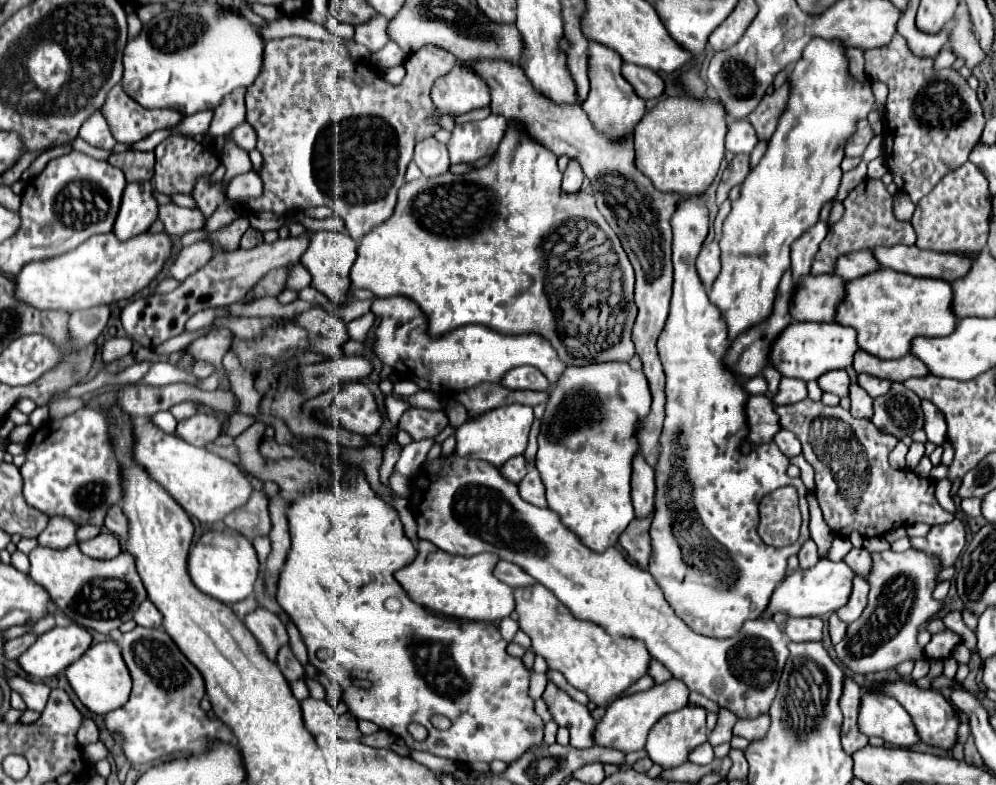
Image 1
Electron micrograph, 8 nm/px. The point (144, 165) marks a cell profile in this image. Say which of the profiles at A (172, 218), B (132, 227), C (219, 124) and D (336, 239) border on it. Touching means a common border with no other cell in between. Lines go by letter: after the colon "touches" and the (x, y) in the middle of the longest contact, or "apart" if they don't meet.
A: apart
B: touches (138, 181)
C: apart
D: apart

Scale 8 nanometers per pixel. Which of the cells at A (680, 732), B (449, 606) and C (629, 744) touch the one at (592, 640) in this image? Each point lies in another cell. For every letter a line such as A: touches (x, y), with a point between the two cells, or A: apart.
A: apart
B: touches (514, 600)
C: touches (613, 702)

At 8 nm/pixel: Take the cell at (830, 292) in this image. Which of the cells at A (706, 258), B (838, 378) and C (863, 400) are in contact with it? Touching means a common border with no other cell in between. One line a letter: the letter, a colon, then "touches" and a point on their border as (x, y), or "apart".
A: apart
B: apart
C: apart

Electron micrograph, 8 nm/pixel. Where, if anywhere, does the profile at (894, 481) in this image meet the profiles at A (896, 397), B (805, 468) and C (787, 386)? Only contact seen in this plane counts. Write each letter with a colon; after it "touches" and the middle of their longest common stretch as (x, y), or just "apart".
A: touches (883, 431)
B: touches (813, 471)
C: touches (790, 403)

